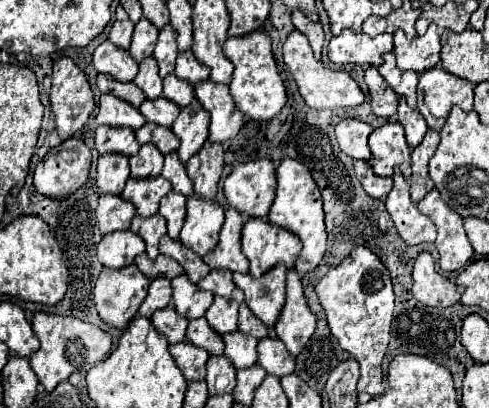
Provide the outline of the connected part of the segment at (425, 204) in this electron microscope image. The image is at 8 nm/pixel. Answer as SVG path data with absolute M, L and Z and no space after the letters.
M437 189L429 191L417 203L417 207L421 213L425 213L437 225L435 247L441 255L439 267L443 271L463 269L473 257L471 243L463 229L463 219L441 199Z

